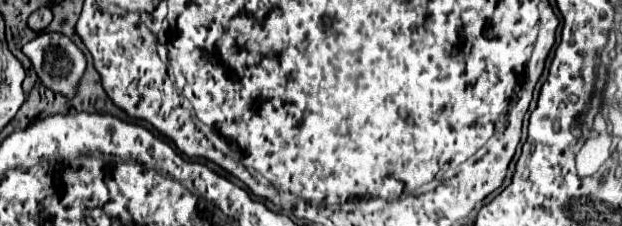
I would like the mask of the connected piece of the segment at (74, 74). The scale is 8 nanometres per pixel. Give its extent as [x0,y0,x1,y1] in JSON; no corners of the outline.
[22,32,86,96]

